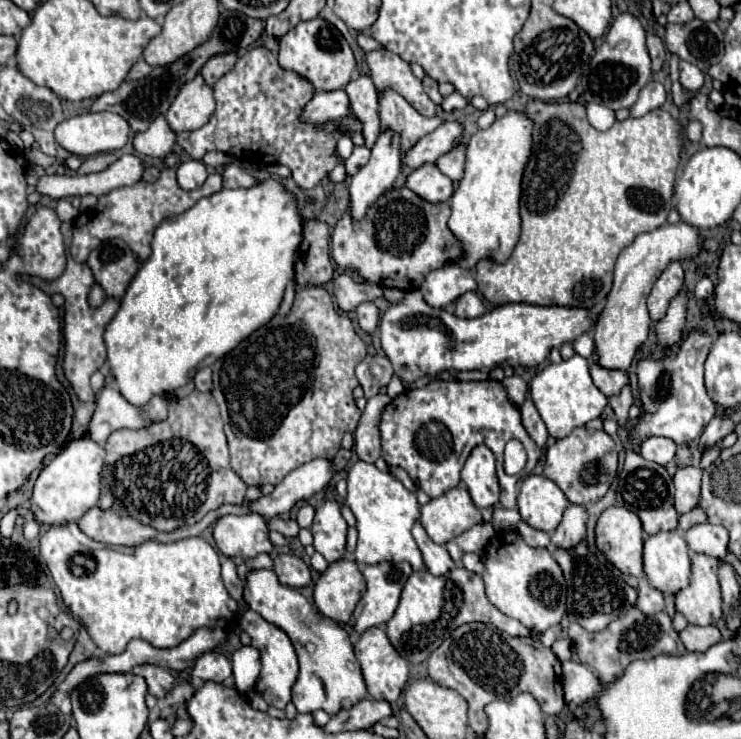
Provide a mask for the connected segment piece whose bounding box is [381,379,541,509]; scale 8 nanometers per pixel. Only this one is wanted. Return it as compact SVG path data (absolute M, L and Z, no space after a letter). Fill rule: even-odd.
M433 381L421 389L409 389L395 397L381 415L381 457L389 465L403 467L413 481L421 483L421 489L429 497L439 497L445 491L459 485L459 471L463 467L465 455L471 453L473 447L485 443L495 453L496 474L500 485L499 502L505 509L517 507L517 483L521 477L533 471L541 457L541 449L531 441L529 433L521 423L519 407L513 405L505 393L505 387L499 381ZM429 423L443 423L453 437L453 451L443 461L431 461L415 449L417 431ZM509 439L519 439L527 451L527 465L519 475L507 477L503 471L503 447Z

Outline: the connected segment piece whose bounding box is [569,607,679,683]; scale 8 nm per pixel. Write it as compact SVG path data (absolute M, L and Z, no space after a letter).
M631 607L625 615L611 621L609 627L605 627L603 631L597 631L597 633L589 633L581 625L573 623L569 627L569 637L573 641L573 647L575 647L581 663L591 667L603 683L611 683L611 681L619 679L631 661L653 659L657 655L675 655L677 643L679 643L679 635L673 629L671 617L665 611L661 611L653 617L647 617L637 607Z

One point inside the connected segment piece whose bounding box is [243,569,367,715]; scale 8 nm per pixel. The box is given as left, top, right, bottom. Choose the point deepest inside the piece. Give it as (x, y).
(329, 678)

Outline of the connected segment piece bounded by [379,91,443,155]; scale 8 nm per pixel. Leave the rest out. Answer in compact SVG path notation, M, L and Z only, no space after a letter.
M385 91L379 99L381 131L393 131L401 137L401 155L405 155L421 137L435 131L443 119L419 115L403 97L395 91Z

